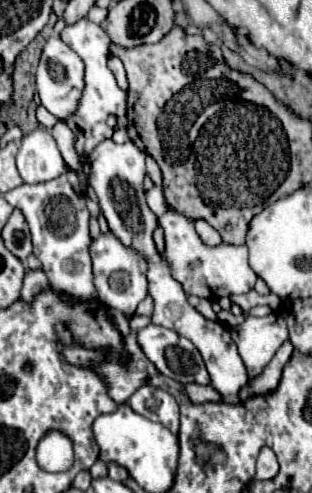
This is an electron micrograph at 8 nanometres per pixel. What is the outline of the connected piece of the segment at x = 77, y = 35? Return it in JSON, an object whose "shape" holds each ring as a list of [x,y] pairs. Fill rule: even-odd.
{"shape":[[[82,18],[80,22],[76,24],[68,24],[62,32],[60,32],[60,40],[64,44],[68,44],[86,64],[86,74],[84,74],[84,80],[86,80],[86,88],[82,92],[82,100],[80,100],[80,108],[78,112],[66,122],[74,134],[76,134],[76,150],[80,156],[86,156],[90,154],[90,150],[94,146],[98,146],[102,140],[108,140],[112,138],[112,128],[106,124],[106,118],[108,114],[116,114],[118,112],[126,112],[126,92],[122,92],[116,84],[116,78],[114,74],[110,72],[110,68],[106,66],[108,62],[108,44],[110,44],[110,38],[106,34],[106,30],[100,26],[100,24],[94,24],[90,22],[88,18]]]}

